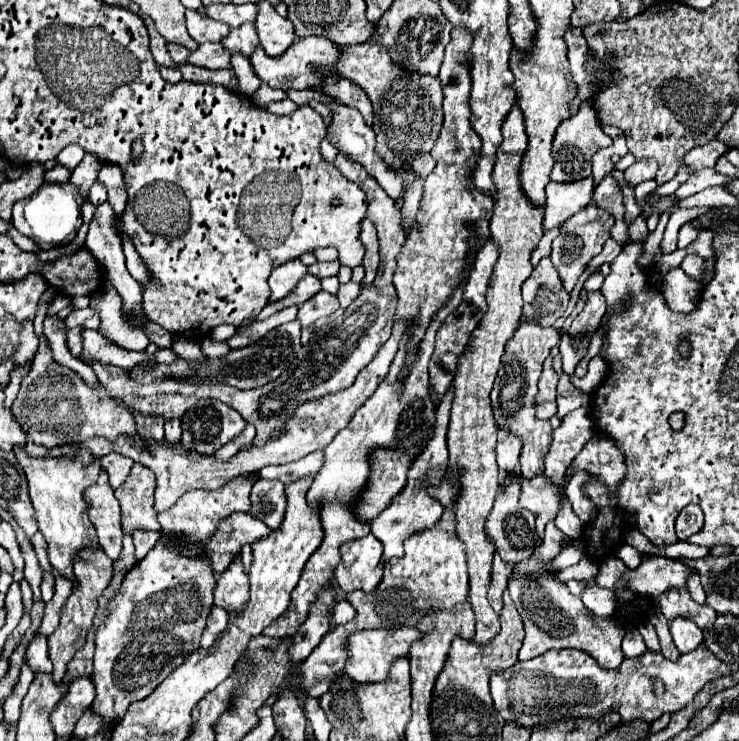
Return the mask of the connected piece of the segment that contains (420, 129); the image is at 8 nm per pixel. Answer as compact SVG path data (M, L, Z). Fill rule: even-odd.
M376 42L342 46L338 72L340 76L356 82L372 100L376 150L394 170L408 170L410 162L420 152L432 150L444 122L438 76L428 78L428 74L404 74L404 70L388 58L388 50Z

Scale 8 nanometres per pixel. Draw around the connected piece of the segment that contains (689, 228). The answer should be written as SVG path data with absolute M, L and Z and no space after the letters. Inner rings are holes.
M688 222L686 226L682 226L678 234L678 248L686 248L696 236L698 236L698 226L692 226L692 222Z

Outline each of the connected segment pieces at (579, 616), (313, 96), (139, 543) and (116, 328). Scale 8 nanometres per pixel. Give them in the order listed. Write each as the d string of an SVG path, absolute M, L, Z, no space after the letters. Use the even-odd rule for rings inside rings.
M528 558L526 562L516 564L516 568L512 568L512 578L510 578L510 584L508 584L508 592L510 592L512 600L516 602L516 608L522 616L524 630L526 630L526 638L524 638L524 644L520 648L518 658L520 660L530 660L530 658L536 658L536 656L548 652L550 648L578 648L578 650L588 652L602 668L610 670L610 668L620 666L620 662L624 660L624 654L622 654L622 648L620 648L620 642L626 634L624 626L616 618L600 618L600 616L592 614L590 610L586 610L584 602L578 596L570 594L570 590L566 588L564 582L558 582L554 578L556 572L558 570L550 568L550 562L538 562L536 558Z
M288 90L286 94L288 94L288 98L290 98L292 102L296 102L298 106L306 104L308 100L318 100L318 102L326 102L326 98L324 98L324 96L320 94L320 92L312 92L312 90Z
M134 530L132 540L136 548L136 560L142 560L156 546L156 542L160 540L160 534L152 530Z
M104 288L100 294L92 294L90 306L100 314L100 332L114 344L126 350L144 350L150 338L144 334L144 326L132 326L124 318L124 302L114 288Z

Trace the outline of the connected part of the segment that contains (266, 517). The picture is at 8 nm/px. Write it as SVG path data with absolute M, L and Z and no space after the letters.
M258 478L250 492L250 510L254 518L260 518L270 530L276 530L284 520L286 510L286 496L284 496L284 484L278 480L264 480Z

